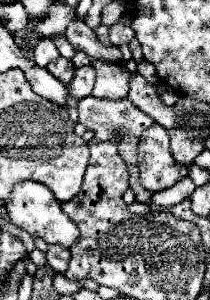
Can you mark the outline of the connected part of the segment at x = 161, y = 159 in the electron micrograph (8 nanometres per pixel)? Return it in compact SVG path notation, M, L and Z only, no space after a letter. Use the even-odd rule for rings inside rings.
M152 124L148 130L144 130L138 144L138 166L140 182L150 192L166 190L188 176L188 166L172 160L168 130L160 124Z

